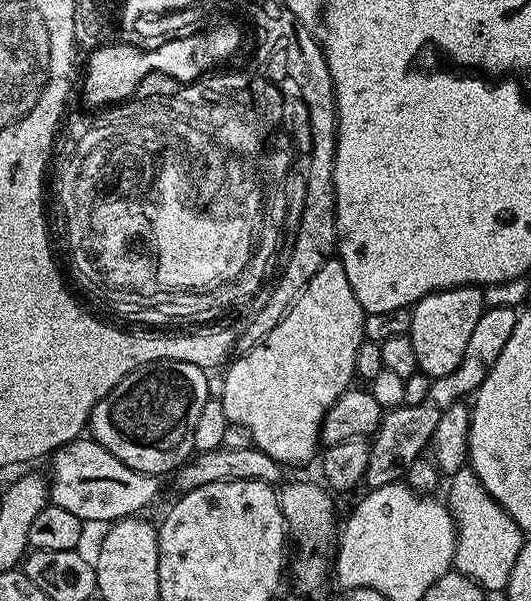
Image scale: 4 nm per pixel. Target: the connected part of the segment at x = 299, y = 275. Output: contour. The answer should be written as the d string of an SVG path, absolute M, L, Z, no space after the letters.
M297 24L292 30L296 34L292 45L285 52L288 76L291 83L296 84L300 97L304 100L303 108L309 113L310 151L309 177L306 179L306 199L304 210L300 216L300 225L296 228L296 242L292 254L286 263L287 276L279 280L272 288L268 302L259 306L256 318L248 330L243 330L238 345L241 350L252 349L282 323L282 319L294 307L294 303L302 295L306 283L314 279L314 274L322 267L322 263L333 260L338 249L336 239L336 195L334 181L334 159L336 158L336 140L338 139L338 107L336 106L336 84L330 75L330 67L326 63L323 44L317 34L305 25Z

